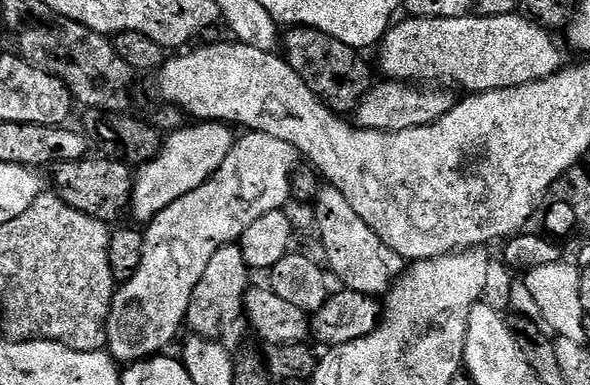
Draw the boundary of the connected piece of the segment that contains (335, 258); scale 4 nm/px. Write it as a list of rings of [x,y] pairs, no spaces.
[[[323,186],[313,202],[312,211],[318,236],[322,239],[322,252],[326,255],[324,264],[332,273],[333,279],[338,279],[342,283],[339,285],[347,292],[359,292],[375,298],[385,297],[390,287],[406,271],[407,261],[396,254],[396,250],[380,242],[376,232],[360,218],[360,214],[356,214],[356,210],[352,210],[348,198],[344,198],[340,190]]]

